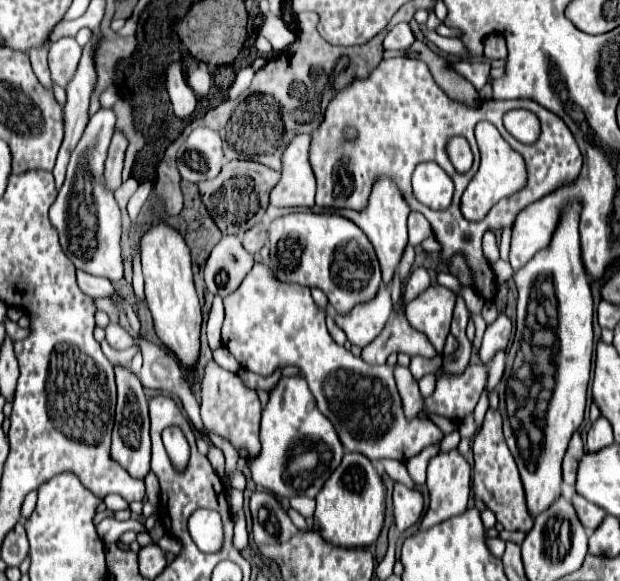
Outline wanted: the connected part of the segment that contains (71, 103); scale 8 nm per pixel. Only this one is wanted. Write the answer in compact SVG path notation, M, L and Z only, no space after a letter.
M87 44L83 48L83 56L79 60L79 66L69 80L65 92L67 92L67 102L65 102L65 138L57 156L57 164L53 168L53 176L57 189L61 188L65 180L65 170L69 164L69 156L73 148L77 146L85 126L87 126L87 108L89 108L89 96L95 88L95 64L93 64L93 48L95 44Z

